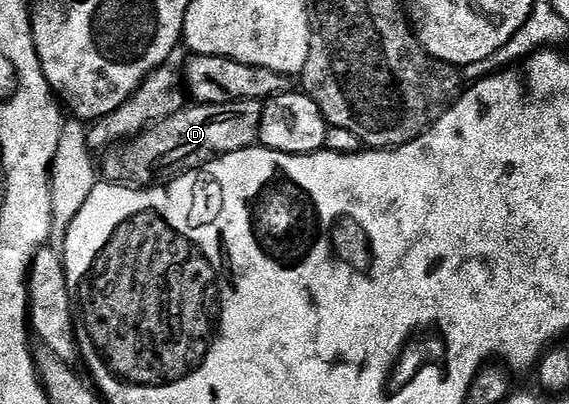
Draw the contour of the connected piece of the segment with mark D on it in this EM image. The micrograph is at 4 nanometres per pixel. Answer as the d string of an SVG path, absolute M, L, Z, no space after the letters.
M258 100L184 106L130 142L112 147L103 164L101 162L102 179L133 188L158 186L176 176L202 169L225 154L256 147L262 121L263 104Z

